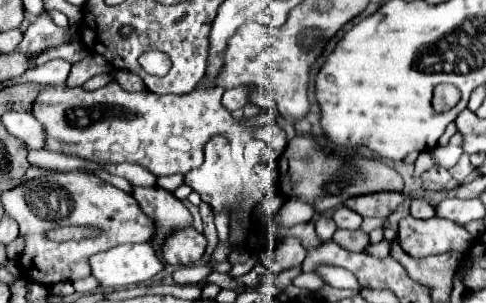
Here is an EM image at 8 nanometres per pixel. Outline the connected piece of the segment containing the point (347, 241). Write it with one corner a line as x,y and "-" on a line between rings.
337,229
335,235
333,235
333,241
337,245
341,245
343,249
347,251
363,251
367,245
369,245
369,235
363,233
361,229
357,231
343,231
343,229

